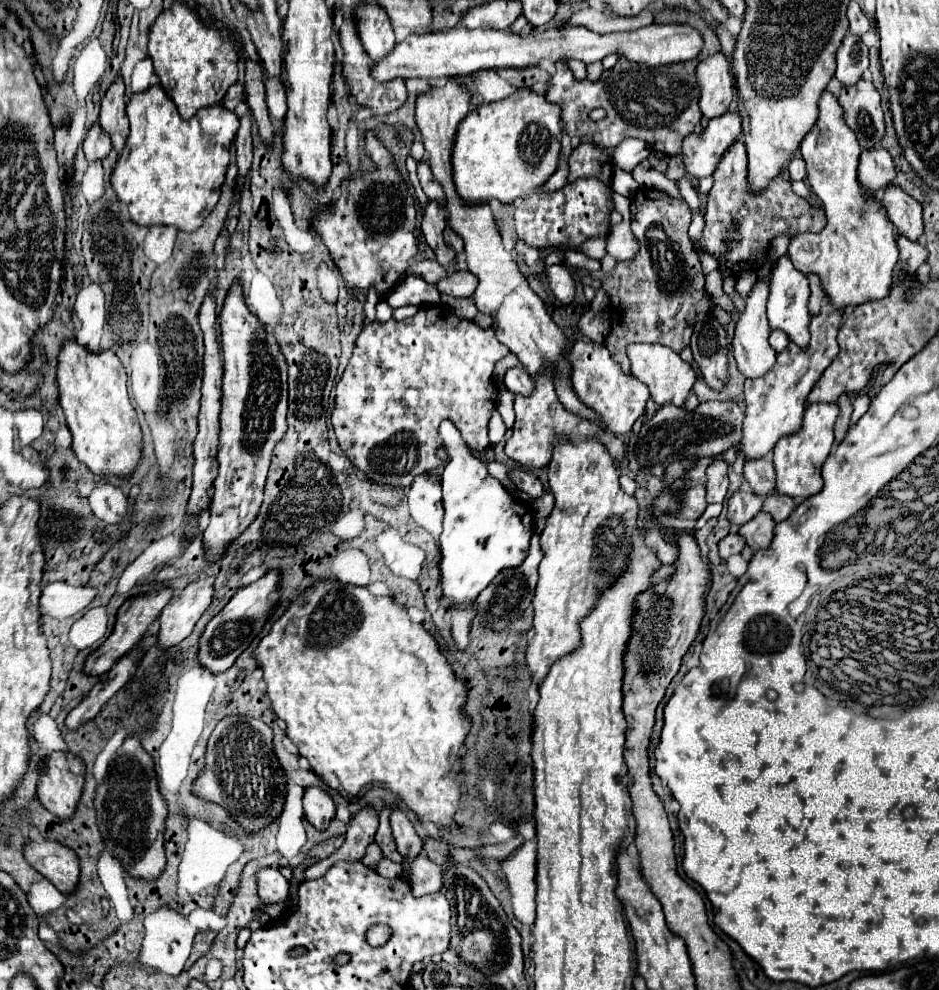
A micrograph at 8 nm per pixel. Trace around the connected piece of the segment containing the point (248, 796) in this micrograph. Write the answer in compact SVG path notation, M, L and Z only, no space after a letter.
M228 716L218 722L210 736L206 768L194 782L194 794L224 806L238 824L256 832L280 816L286 794L284 780L272 746L272 728L254 718Z

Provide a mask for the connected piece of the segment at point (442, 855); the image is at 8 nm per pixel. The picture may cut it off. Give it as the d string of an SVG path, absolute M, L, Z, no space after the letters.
M426 840L424 842L424 852L426 852L426 856L432 860L432 862L436 862L436 864L442 864L442 862L446 862L446 854L448 852L442 852L442 850L446 850L448 848L448 844L446 842L442 842L442 840Z

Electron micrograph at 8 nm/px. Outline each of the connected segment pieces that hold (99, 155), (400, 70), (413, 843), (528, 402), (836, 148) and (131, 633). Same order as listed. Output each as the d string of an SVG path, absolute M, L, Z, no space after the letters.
M94 124L84 140L84 156L88 162L98 162L104 160L112 150L112 142L108 138L108 134L102 132L102 128L98 124Z
M650 24L630 32L614 32L614 34L596 34L584 26L566 26L566 28L548 28L548 30L532 30L528 36L518 36L510 30L466 30L462 26L426 32L426 34L410 34L402 44L374 66L372 76L378 80L392 78L452 78L466 76L478 70L488 68L530 68L542 60L562 62L562 60L582 60L584 64L592 64L604 60L610 54L624 56L630 62L646 64L646 66L662 66L674 62L694 60L702 50L702 34L686 24Z
M400 810L392 812L390 824L392 824L392 832L394 832L394 840L396 840L398 852L404 858L414 860L418 854L422 854L422 840L418 838L418 834L412 828L410 820Z
M546 372L538 374L534 380L534 392L530 396L516 396L514 400L514 410L516 410L516 422L512 426L514 434L510 440L506 440L504 452L508 458L518 462L520 466L526 468L546 468L552 458L552 450L560 440L576 442L578 438L590 438L602 432L602 428L594 422L582 420L574 414L570 414L556 398L552 376Z
M826 90L826 92L822 92L822 96L818 100L818 108L820 108L820 116L814 124L814 130L804 136L804 140L800 144L800 152L806 162L808 182L812 180L812 192L822 200L828 224L818 234L794 236L788 244L788 256L802 274L806 274L806 276L816 274L820 278L820 286L836 310L846 310L846 308L858 306L862 302L886 298L886 294L890 294L892 272L898 262L898 248L896 248L896 238L894 238L894 226L890 226L890 220L886 218L884 210L880 210L880 206L882 206L880 200L870 198L858 182L856 168L858 168L858 158L860 158L862 148L860 148L854 132L846 126L838 100Z
M164 588L162 592L158 594L152 594L152 596L136 596L136 598L130 598L126 600L120 610L118 610L118 618L116 618L116 624L114 624L114 630L112 634L108 636L108 640L96 648L86 660L84 660L84 666L82 666L82 672L88 674L88 676L104 676L106 672L110 672L110 668L124 656L128 654L134 646L138 646L138 642L144 638L148 626L160 616L162 608L170 602L172 598L172 590L170 588Z

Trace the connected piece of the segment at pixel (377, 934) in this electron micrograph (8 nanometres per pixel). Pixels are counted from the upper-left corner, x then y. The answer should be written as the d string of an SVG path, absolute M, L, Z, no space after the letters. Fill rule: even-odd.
M374 924L368 930L368 936L366 936L368 944L372 944L372 946L384 946L388 940L390 940L390 928L386 924Z

